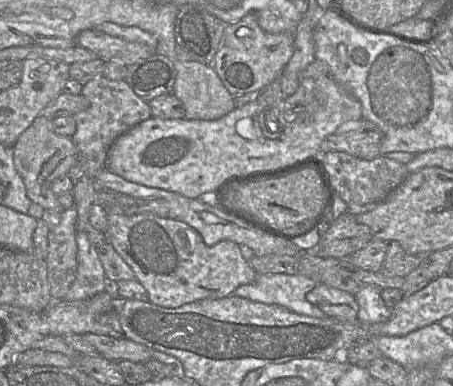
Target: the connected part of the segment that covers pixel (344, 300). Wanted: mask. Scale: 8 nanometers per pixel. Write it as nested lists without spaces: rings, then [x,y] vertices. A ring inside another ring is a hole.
[[[319,282],[306,298],[328,317],[349,323],[357,321],[359,305],[355,295]]]

